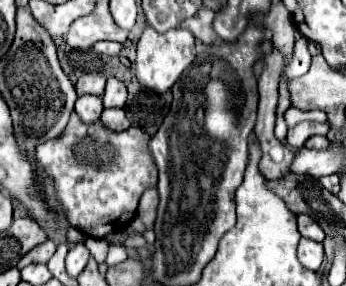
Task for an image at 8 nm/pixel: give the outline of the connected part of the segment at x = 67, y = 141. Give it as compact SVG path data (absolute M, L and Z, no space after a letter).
M72 113L66 131L60 137L36 147L36 165L52 179L66 221L80 229L84 237L102 239L122 231L134 219L140 195L158 181L148 141L150 135L138 127L114 133L100 121L86 125Z

